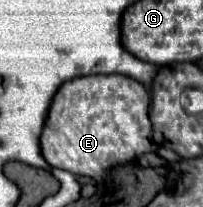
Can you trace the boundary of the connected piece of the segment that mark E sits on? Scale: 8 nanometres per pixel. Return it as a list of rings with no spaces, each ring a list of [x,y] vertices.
[[[87,75],[69,79],[57,89],[47,111],[39,145],[41,155],[49,165],[99,181],[109,167],[153,151],[149,137],[149,91],[129,77]]]

